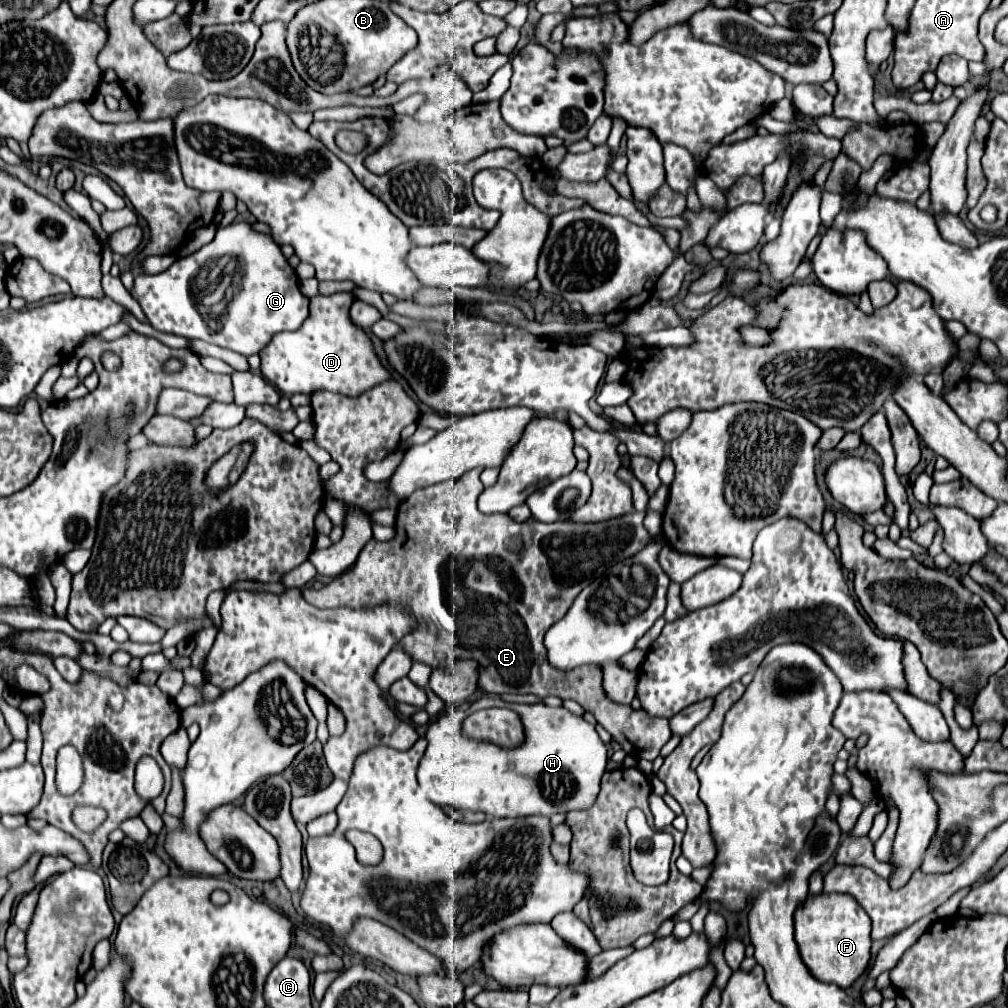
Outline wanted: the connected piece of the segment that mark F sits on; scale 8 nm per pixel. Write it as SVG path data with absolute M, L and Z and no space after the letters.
M809 894L795 912L795 942L811 974L829 984L849 988L867 968L871 956L871 922L849 894Z

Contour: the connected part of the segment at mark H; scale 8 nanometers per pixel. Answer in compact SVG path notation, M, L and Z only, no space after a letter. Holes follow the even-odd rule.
M483 696L475 700L467 710L451 710L439 716L427 730L427 750L417 770L417 780L427 798L439 806L453 806L457 810L473 810L485 812L493 818L519 818L519 816L553 816L559 812L571 810L587 810L593 806L599 794L599 782L605 774L607 766L607 748L601 742L593 724L589 724L583 716L575 716L569 710L549 708L545 704L509 704L495 696ZM483 708L509 708L519 714L521 724L525 724L525 746L517 750L505 750L501 746L493 746L489 742L477 742L465 738L461 734L461 722Z

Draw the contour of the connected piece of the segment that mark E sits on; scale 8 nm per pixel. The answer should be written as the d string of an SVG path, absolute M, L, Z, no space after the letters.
M473 470L465 472L457 480L433 484L429 490L415 490L399 504L395 536L391 540L379 542L371 538L361 550L357 562L347 572L337 576L321 590L303 588L303 598L317 608L361 608L381 602L401 602L409 606L409 610L417 614L419 620L417 630L403 638L403 648L411 654L413 660L437 668L445 664L451 666L459 658L473 658L479 662L481 688L491 694L537 694L543 698L557 696L561 700L575 700L599 720L599 724L621 744L629 756L639 754L639 760L645 758L653 762L671 738L671 730L679 736L689 734L701 720L709 716L715 698L705 698L693 706L687 706L671 720L651 718L643 708L635 710L633 706L613 702L603 690L603 676L599 666L591 664L571 672L559 672L549 666L547 650L543 646L545 632L567 614L573 600L585 586L589 586L615 562L631 558L655 540L643 526L643 514L633 510L621 518L599 524L573 524L569 520L543 524L533 518L519 524L509 514L479 512L477 496L485 488L479 480L479 474L481 470Z

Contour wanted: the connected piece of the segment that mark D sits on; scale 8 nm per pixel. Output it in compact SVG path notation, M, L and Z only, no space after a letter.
M351 292L315 296L309 306L305 324L295 332L279 332L259 352L263 376L283 394L313 394L317 390L357 396L369 386L389 380L391 374L377 360L371 340L349 320L349 306L355 296Z

